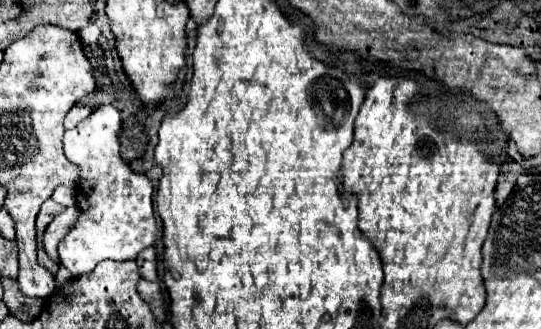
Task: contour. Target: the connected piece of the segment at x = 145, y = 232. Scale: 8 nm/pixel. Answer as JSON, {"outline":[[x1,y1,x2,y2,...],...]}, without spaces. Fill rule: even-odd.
{"outline":[[112,104,98,106,86,120,82,120,76,128,66,130,64,134,64,152,70,162,82,168,82,182,78,186,78,208,82,210,76,226,64,236,58,246,60,264,64,264,74,276,82,276,94,270,100,260,134,260,144,248,154,246,158,240,158,226,152,208,152,182,146,174,136,174,126,160,120,158,120,132,122,132,122,116,120,110]]}

